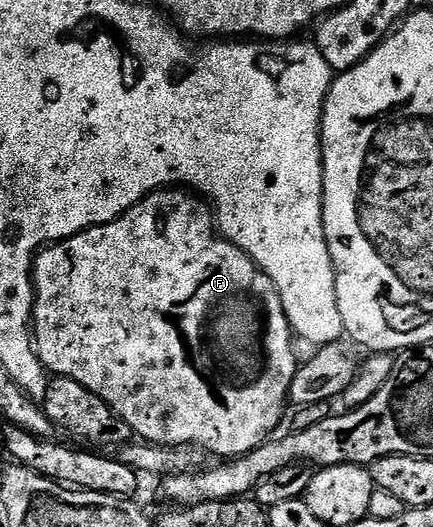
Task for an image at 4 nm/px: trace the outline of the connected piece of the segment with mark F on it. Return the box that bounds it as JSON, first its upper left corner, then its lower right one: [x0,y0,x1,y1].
[33,189,301,457]

